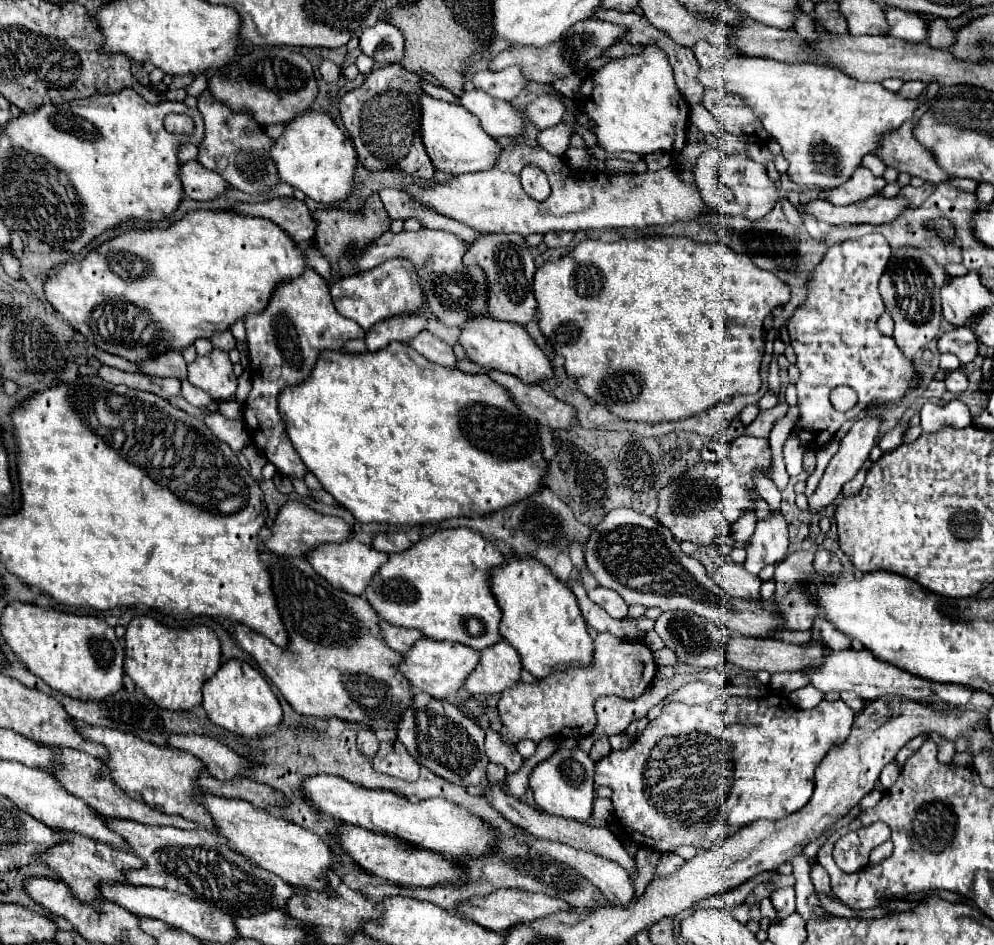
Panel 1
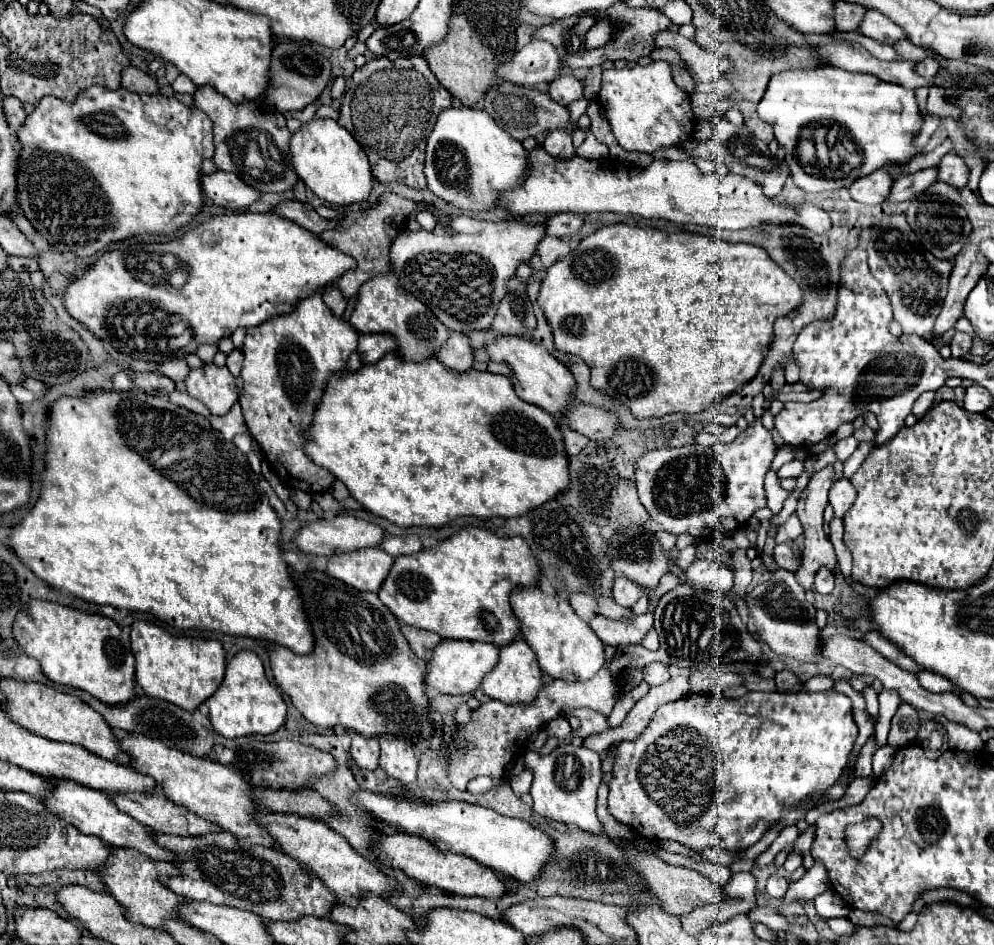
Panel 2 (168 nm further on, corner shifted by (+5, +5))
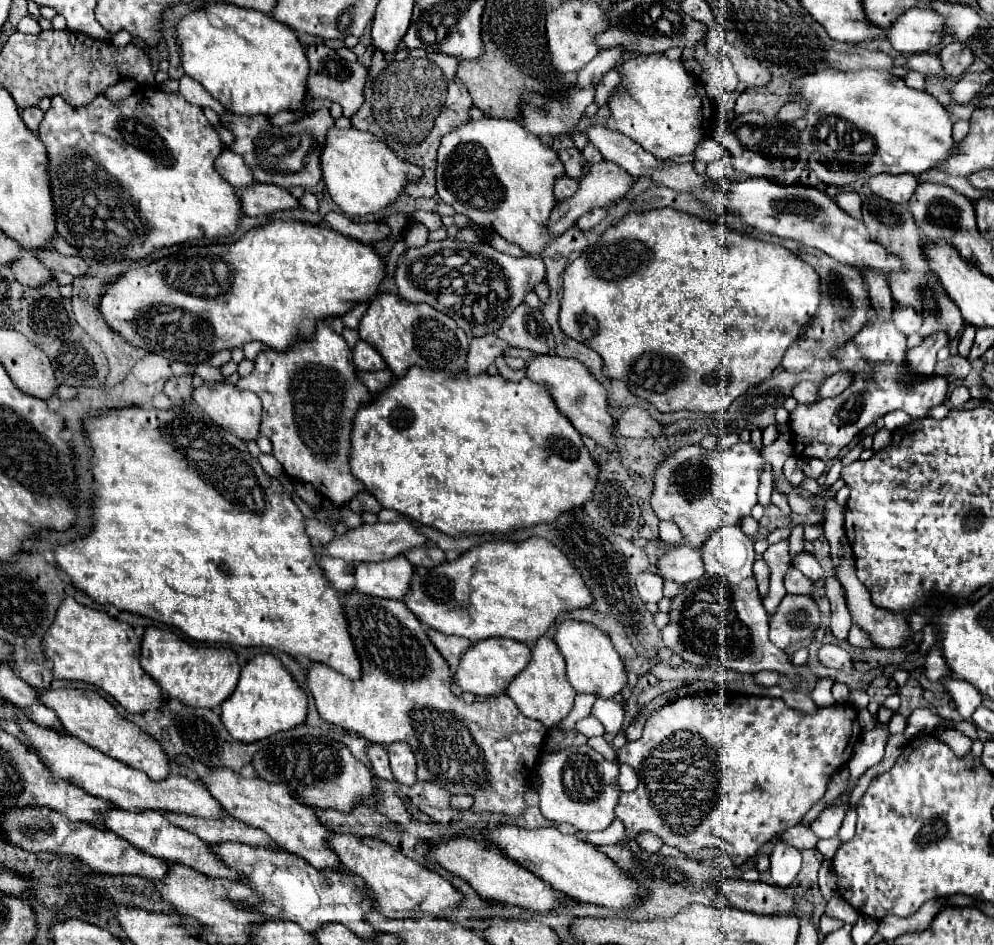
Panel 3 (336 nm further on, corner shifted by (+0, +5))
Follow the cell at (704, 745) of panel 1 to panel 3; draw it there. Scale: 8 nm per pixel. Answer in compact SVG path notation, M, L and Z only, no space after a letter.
M720 691L720 693L704 693L704 695L686 695L680 697L672 703L666 703L662 709L654 711L646 725L644 725L644 733L640 739L636 741L626 741L626 745L618 751L618 761L620 763L628 763L636 773L638 773L638 789L630 791L630 793L622 793L618 799L618 807L616 807L616 817L624 823L628 837L622 843L628 843L636 833L640 831L652 831L654 835L658 835L666 845L676 847L682 853L692 853L704 847L718 847L720 851L728 853L730 859L736 865L746 863L748 859L752 859L758 849L768 843L774 835L782 833L788 827L794 827L802 821L802 817L808 813L808 809L826 795L828 785L834 777L834 773L844 767L854 751L854 745L858 743L858 737L862 735L862 729L858 725L858 711L854 707L846 705L830 705L830 707L816 707L814 713L804 713L804 711L796 711L790 709L782 699L774 699L774 697L754 697L754 695L740 695L740 693L730 693L730 691Z

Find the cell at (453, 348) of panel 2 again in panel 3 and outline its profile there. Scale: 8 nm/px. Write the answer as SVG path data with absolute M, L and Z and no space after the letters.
M494 333L472 339L468 347L468 357L466 357L466 371L470 375L478 375L488 369L488 365L494 363L494 359L508 347L508 343L502 343Z

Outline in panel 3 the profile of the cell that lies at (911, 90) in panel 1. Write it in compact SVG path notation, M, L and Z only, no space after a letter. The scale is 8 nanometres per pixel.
M950 43L950 45L942 47L938 57L942 61L944 71L952 77L960 77L974 61L974 55L968 49L964 49L960 43Z

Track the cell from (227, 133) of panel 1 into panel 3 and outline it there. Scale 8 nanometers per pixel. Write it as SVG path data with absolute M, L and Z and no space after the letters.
M326 107L312 111L306 119L284 127L272 125L266 115L252 117L226 111L220 115L220 125L234 135L234 143L228 149L244 159L258 183L272 183L282 189L304 187L310 191L322 179L320 151L324 147L326 131L334 125L334 119Z

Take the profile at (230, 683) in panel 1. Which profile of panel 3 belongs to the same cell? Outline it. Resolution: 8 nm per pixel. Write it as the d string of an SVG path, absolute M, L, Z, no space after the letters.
M256 655L242 671L234 693L222 703L222 723L238 741L258 741L278 731L288 731L306 719L308 697L274 655Z

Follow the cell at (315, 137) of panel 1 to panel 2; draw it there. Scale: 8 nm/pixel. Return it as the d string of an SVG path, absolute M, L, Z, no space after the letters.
M313 119L291 137L291 159L301 181L331 205L351 205L369 199L373 189L373 169L355 137L333 119Z

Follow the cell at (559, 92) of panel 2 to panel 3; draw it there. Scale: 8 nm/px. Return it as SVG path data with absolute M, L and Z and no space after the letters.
M620 47L600 51L586 67L580 69L578 79L576 79L576 85L578 87L588 87L588 85L598 83L618 63L618 59L620 59L622 53L624 53L624 49L620 49Z

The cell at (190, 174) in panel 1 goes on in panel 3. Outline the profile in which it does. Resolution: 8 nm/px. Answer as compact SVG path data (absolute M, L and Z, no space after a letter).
M254 183L238 189L240 205L246 215L270 215L274 211L286 211L298 207L298 199L294 199L286 189Z

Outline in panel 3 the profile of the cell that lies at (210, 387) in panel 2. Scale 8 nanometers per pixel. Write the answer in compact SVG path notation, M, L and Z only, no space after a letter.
M216 381L212 385L204 383L202 387L194 389L192 399L196 401L198 407L204 409L204 413L218 423L220 427L228 427L236 433L236 437L240 439L256 439L260 433L260 417L262 417L262 405L258 395L254 395L252 391L240 391L236 389L232 383L226 381Z

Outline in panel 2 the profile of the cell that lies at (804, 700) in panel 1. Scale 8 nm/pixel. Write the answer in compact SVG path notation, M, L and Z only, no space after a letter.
M815 675L805 683L805 689L809 689L809 691L833 691L835 681L827 675Z

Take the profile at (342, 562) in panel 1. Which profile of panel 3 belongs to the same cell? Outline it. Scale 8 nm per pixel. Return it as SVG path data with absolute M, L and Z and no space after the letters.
M402 555L384 563L358 563L354 565L356 589L374 597L402 599L408 593L412 571L414 565Z

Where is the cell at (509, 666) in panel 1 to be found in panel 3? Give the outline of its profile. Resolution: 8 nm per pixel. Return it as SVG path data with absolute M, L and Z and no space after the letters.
M548 637L538 639L530 647L530 651L532 651L532 655L530 655L528 667L522 669L522 675L518 675L518 679L514 679L514 683L510 683L510 687L506 687L504 693L510 699L514 699L516 707L522 711L522 715L526 715L530 719L538 719L540 723L544 723L550 729L568 715L568 711L574 705L576 691L566 681L564 657L560 655L560 651L552 639L548 639Z

